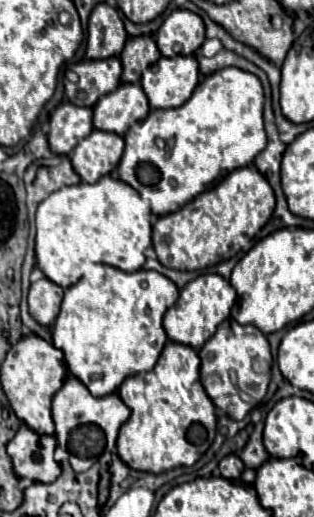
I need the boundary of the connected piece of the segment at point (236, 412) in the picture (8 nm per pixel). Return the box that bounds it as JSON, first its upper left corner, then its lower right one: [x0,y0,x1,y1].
[199,319,273,421]

